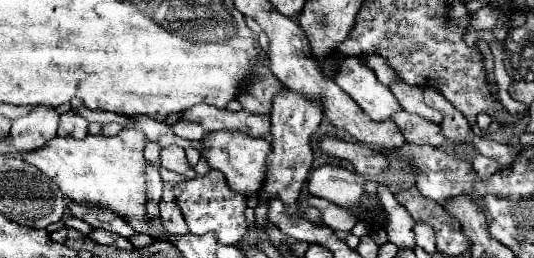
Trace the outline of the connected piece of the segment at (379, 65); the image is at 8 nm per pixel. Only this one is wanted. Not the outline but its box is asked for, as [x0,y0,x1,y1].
[365,55,401,87]

